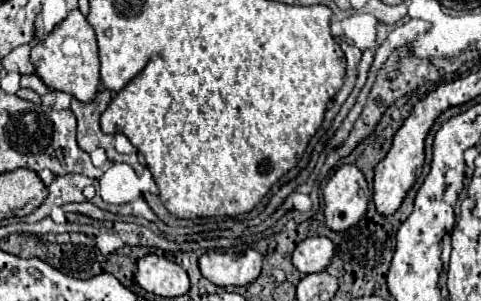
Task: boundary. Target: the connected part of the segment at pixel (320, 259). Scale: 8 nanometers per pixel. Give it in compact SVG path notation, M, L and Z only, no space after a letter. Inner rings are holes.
M308 237L302 241L292 255L294 267L302 275L324 271L334 257L334 245L328 237Z

